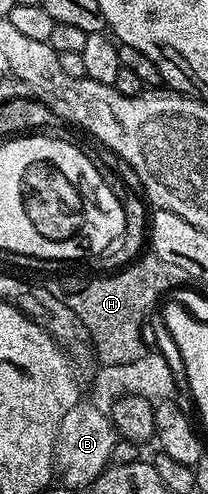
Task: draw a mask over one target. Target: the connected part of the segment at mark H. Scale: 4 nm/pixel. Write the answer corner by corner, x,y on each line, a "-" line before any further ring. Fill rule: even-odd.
155,253
141,254
119,269
121,271
113,275
104,275
87,284
90,289
88,338
95,358
100,358
99,362
106,367
130,365
130,361
138,361
146,354
144,333
146,337
146,324
153,314
151,311
155,309
156,302
158,307
167,291
175,289
176,283
172,278
184,275
182,268
170,265
170,261
162,261
162,257

